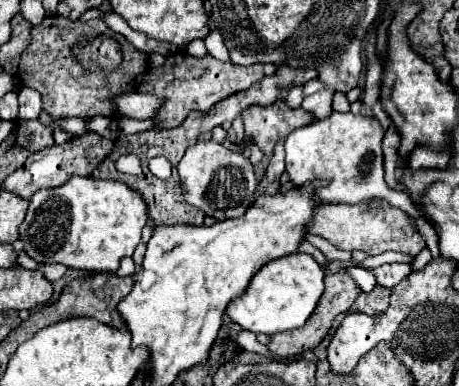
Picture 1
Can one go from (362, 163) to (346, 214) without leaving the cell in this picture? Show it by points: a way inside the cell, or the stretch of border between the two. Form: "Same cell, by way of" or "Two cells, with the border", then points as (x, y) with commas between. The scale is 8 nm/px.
Two cells, with the border (320, 202), (357, 204), (370, 202), (370, 200), (376, 198), (384, 199), (392, 206), (406, 211), (407, 215), (415, 220)

